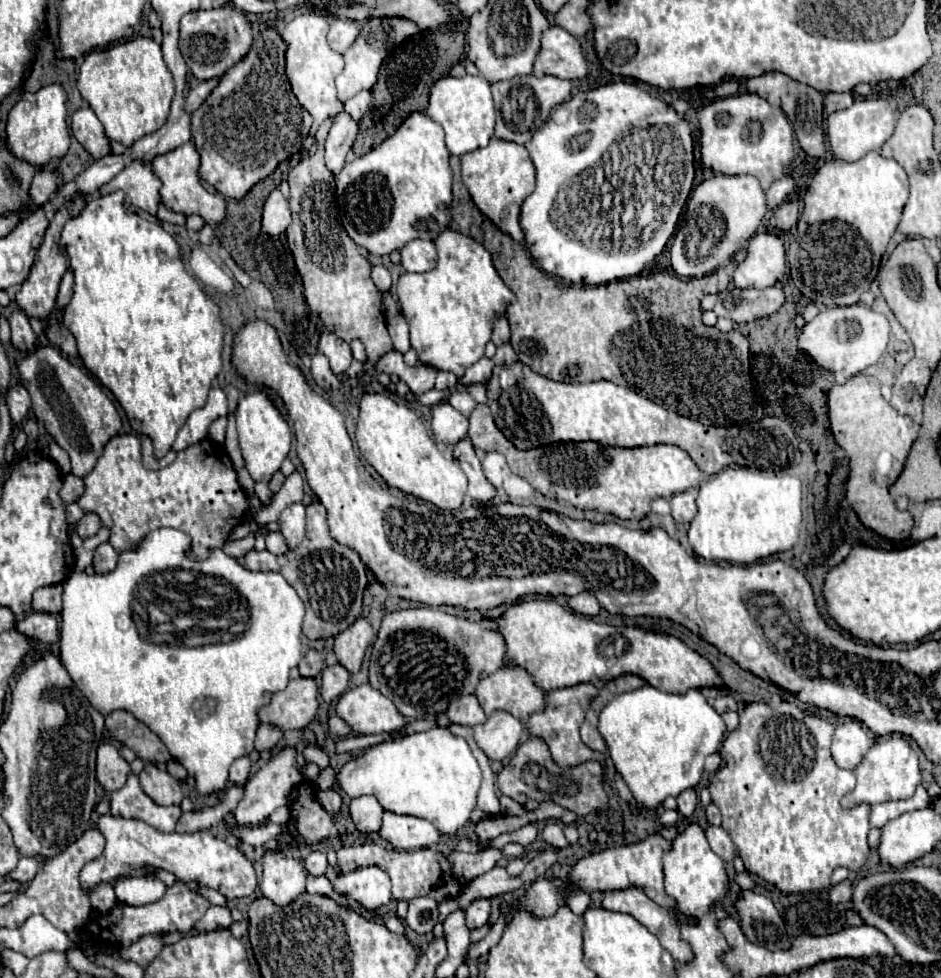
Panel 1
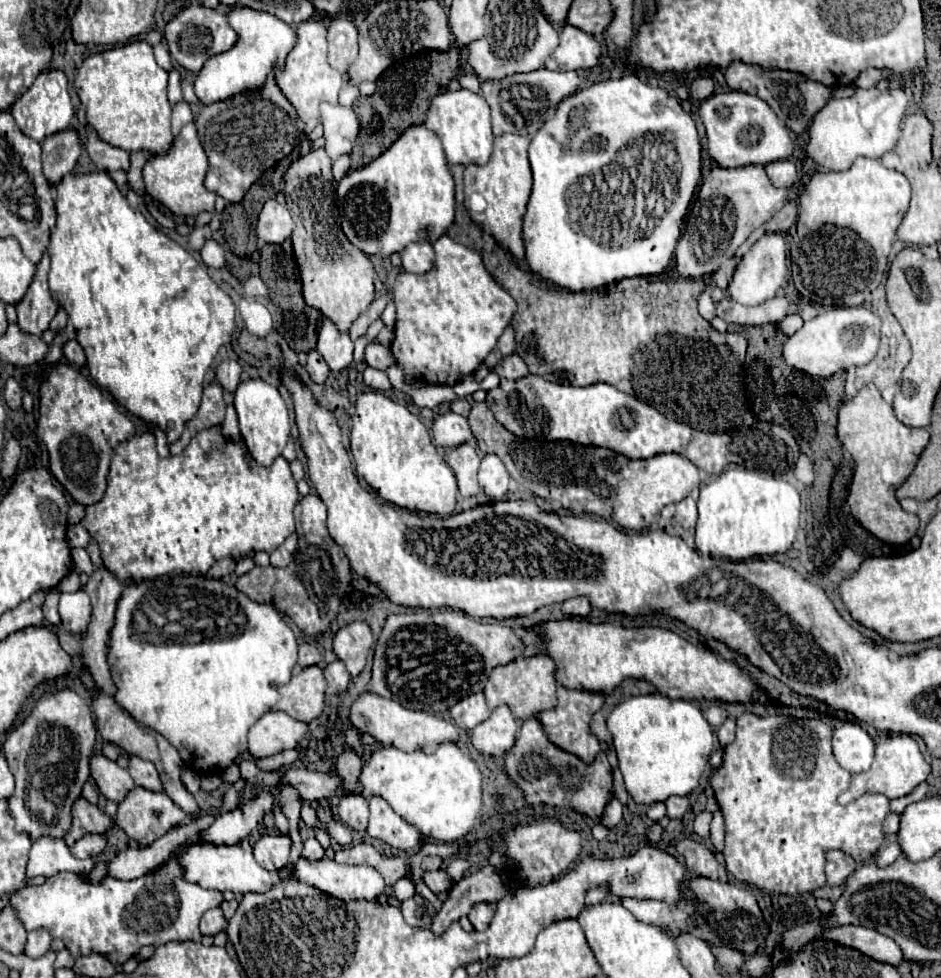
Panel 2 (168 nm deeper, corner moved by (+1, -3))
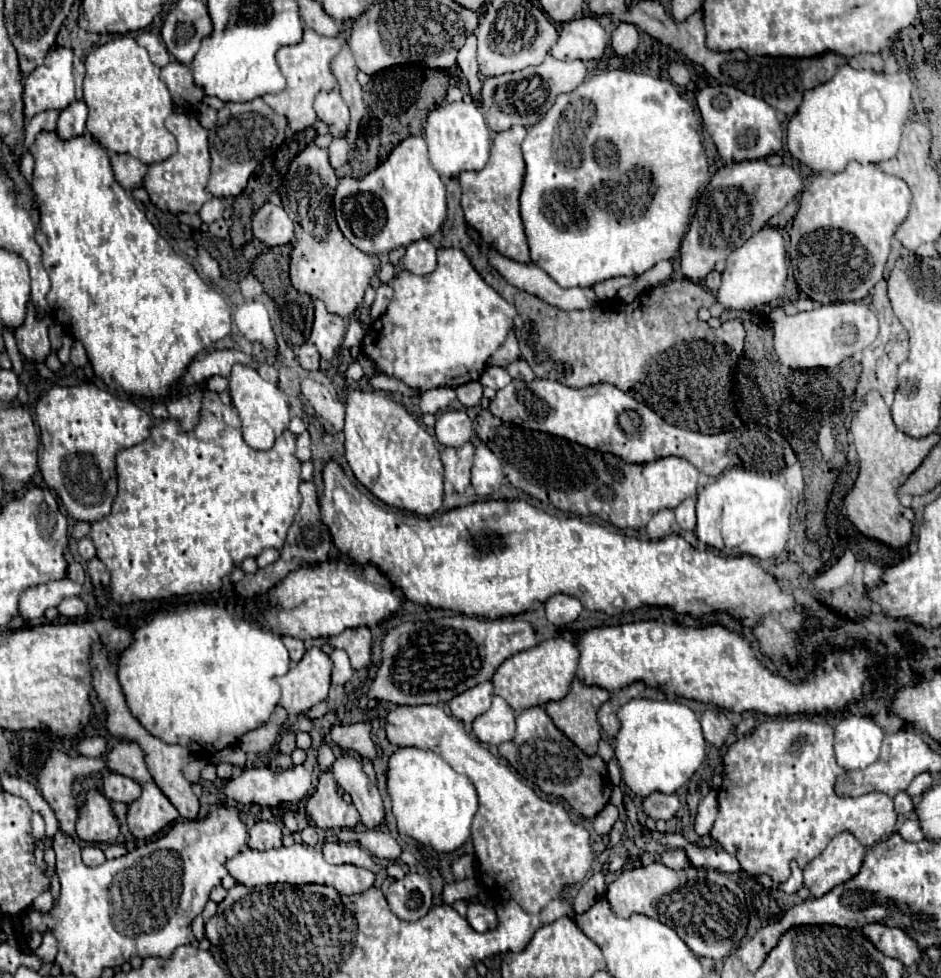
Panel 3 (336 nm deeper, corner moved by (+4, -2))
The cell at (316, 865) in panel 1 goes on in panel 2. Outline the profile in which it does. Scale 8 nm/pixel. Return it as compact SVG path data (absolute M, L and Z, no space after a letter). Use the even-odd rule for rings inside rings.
M309 837L309 839L303 843L301 857L303 857L303 859L323 859L323 857L325 857L325 851L323 851L323 847L319 845L319 841L317 841L315 837Z

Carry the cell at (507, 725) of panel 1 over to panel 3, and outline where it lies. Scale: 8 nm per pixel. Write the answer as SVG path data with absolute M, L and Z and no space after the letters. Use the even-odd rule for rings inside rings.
M494 696L490 710L478 716L472 722L472 728L480 742L498 746L514 738L514 732L516 732L514 718L516 718L516 712L506 704L506 700Z

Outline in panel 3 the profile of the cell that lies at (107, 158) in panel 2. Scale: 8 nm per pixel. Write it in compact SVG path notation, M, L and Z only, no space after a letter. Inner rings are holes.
M114 152L110 154L110 162L114 168L116 180L122 184L122 188L126 192L132 192L142 186L146 170L148 170L146 164L142 164L140 160L136 160L128 154L114 154Z

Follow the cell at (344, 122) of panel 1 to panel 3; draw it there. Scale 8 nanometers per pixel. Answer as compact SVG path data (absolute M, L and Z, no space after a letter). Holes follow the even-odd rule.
M338 90L320 92L316 96L314 110L316 110L318 118L328 124L328 128L330 128L330 132L332 132L334 138L342 138L346 134L350 116L348 116L348 106L342 100L342 96L340 96Z

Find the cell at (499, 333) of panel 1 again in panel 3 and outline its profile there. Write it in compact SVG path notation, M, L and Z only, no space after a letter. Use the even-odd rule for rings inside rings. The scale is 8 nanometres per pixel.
M514 332L508 334L506 342L498 348L498 352L490 358L490 366L508 366L510 362L518 360L520 358L520 348L518 348L518 340L514 336Z

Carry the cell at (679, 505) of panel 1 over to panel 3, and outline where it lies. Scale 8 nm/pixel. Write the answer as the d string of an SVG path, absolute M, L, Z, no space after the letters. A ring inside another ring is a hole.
M686 498L678 508L676 508L676 522L680 524L682 530L694 530L696 528L696 498Z

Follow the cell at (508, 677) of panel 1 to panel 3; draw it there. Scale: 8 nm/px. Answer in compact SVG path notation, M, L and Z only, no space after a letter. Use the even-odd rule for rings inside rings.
M566 638L544 640L530 650L514 654L512 658L508 658L498 666L492 678L494 694L502 696L516 712L532 706L544 706L552 700L562 700L568 694L570 684L576 676L578 656L580 652L574 640L566 640Z

